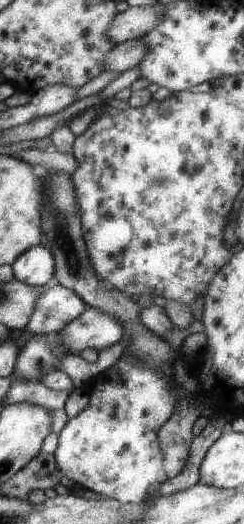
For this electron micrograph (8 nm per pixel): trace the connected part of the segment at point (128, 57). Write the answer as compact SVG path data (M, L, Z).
M129 39L117 43L105 57L104 70L122 73L139 65L145 58L148 46L141 39Z

